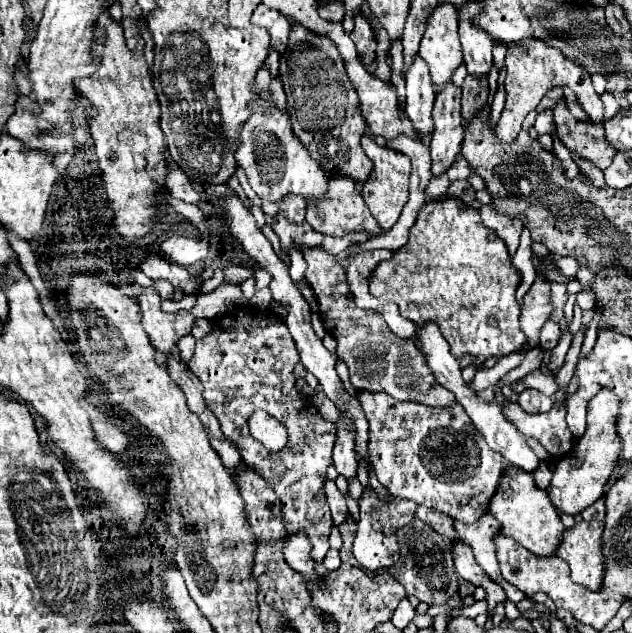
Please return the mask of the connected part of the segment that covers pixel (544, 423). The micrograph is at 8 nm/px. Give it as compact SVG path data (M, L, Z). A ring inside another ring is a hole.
M504 398L502 412L524 436L536 438L552 456L560 458L572 448L572 432L568 432L564 420L564 406L554 406L544 414L528 414L520 408L518 402L510 402L508 398Z

